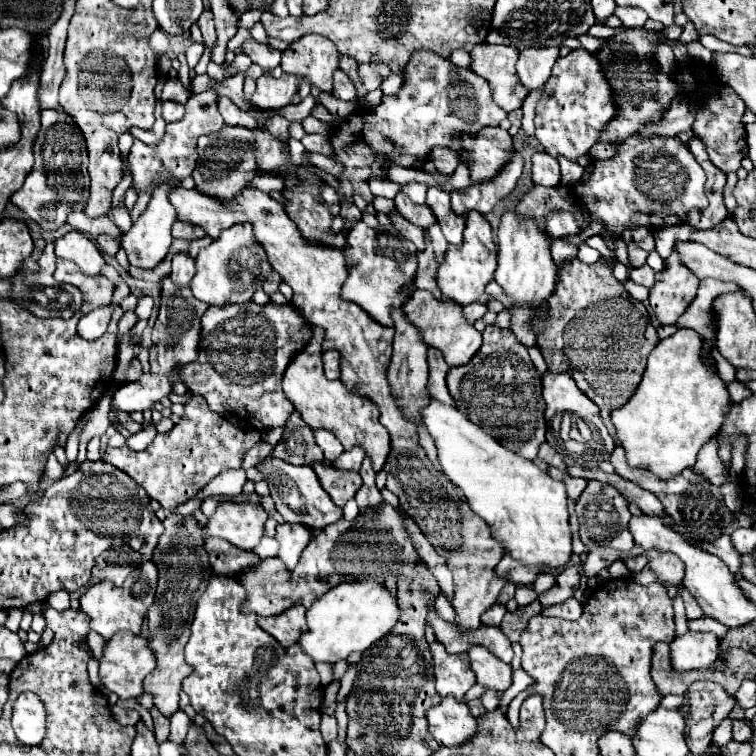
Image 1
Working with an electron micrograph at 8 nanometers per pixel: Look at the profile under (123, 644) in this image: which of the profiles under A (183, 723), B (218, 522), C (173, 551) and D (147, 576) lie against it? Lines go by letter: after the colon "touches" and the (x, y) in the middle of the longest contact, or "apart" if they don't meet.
A: apart
B: apart
C: touches (154, 666)
D: touches (121, 631)

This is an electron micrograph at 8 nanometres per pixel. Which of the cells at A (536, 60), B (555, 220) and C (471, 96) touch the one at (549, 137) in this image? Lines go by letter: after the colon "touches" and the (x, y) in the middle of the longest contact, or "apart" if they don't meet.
A: touches (550, 72)
B: apart
C: apart

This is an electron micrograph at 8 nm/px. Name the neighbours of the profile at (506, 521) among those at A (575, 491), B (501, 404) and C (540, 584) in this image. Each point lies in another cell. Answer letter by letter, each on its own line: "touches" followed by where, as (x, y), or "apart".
A: touches (565, 488)
B: touches (491, 435)
C: touches (549, 571)

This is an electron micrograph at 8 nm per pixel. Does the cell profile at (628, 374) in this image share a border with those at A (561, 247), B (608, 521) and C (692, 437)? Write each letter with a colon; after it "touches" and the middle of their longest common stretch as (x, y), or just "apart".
A: touches (567, 259)
B: apart
C: touches (634, 390)

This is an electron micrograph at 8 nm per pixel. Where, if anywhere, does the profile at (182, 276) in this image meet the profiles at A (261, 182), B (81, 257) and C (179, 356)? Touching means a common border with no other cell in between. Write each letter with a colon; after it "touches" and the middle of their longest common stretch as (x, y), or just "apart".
A: apart
B: apart
C: touches (176, 285)

